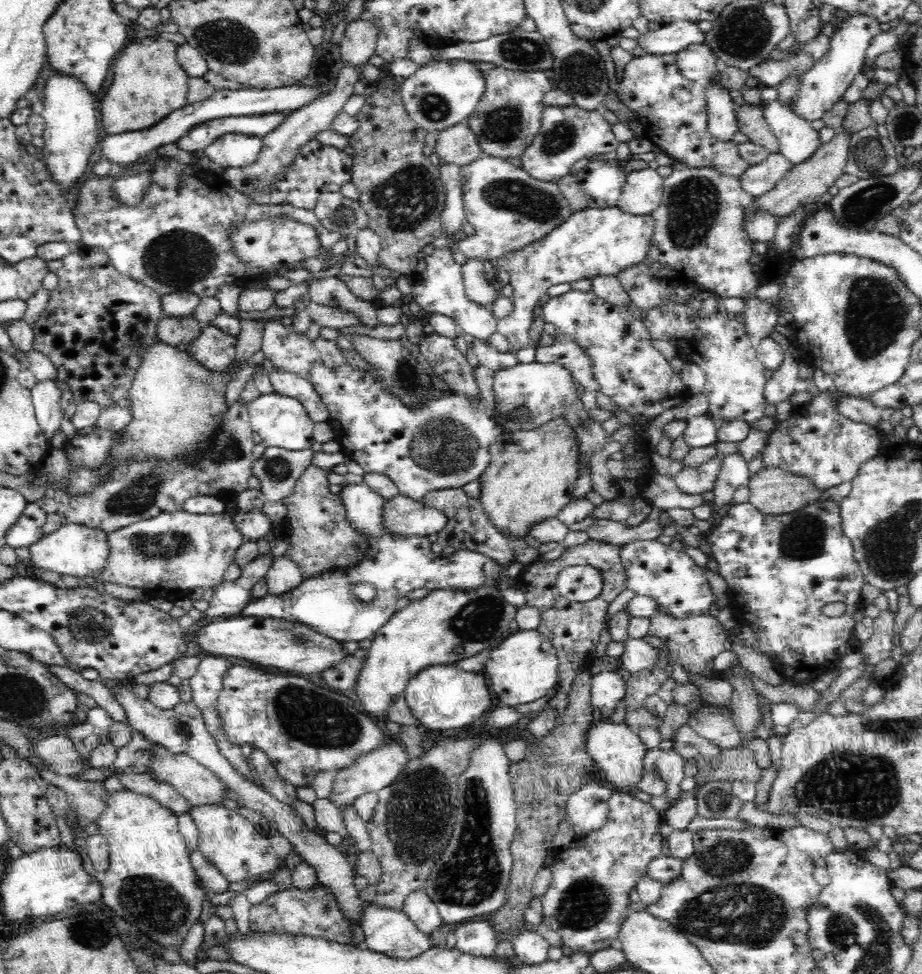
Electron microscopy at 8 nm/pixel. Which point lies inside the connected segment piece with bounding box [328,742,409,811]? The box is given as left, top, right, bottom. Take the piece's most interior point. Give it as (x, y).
(371, 772)

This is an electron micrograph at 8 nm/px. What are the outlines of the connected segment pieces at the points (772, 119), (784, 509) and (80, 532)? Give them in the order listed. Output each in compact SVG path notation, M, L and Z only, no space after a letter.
M777 100L761 101L760 109L772 133L778 138L779 152L792 162L800 164L808 160L822 146L820 134L810 121L799 118Z
M762 467L756 474L750 477L749 503L764 514L781 515L802 507L808 503L820 502L822 490L818 490L806 477L799 477L782 468Z
M63 524L58 530L45 534L29 547L32 562L35 566L60 575L78 577L80 580L86 576L96 579L96 576L101 576L104 572L110 552L106 533L100 528Z

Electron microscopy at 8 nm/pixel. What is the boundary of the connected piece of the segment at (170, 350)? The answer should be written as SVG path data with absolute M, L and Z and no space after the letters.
M156 341L154 345L144 348L142 360L134 374L129 390L129 407L131 408L131 421L121 429L120 439L113 444L113 456L123 460L142 460L146 456L160 456L163 460L174 456L195 456L210 446L210 438L218 428L222 428L222 416L228 410L226 403L226 386L231 381L230 369L218 373L198 363L183 347L174 347Z

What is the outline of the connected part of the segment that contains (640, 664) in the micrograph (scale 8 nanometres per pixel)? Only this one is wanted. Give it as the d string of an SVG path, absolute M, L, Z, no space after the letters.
M630 637L622 640L622 643L625 649L619 658L623 668L626 668L630 673L641 672L642 670L650 672L652 668L656 668L656 662L661 656L658 653L658 648L642 639Z

